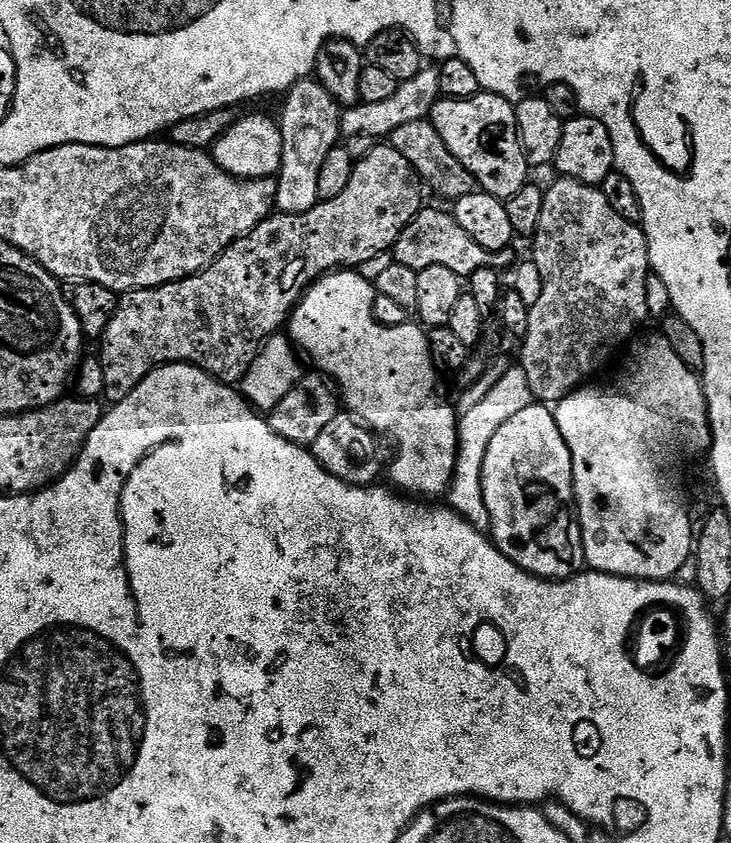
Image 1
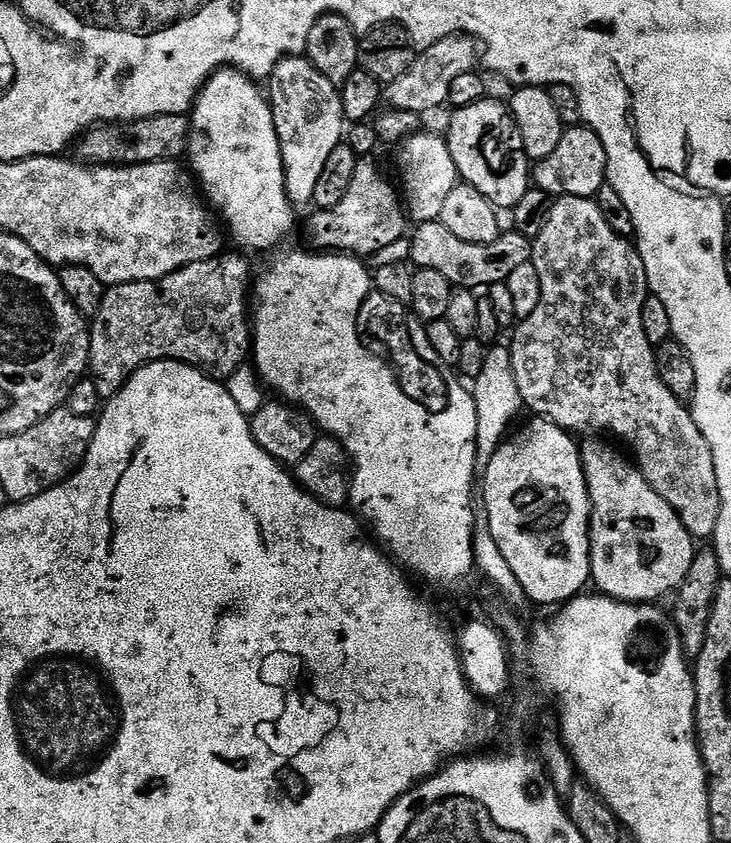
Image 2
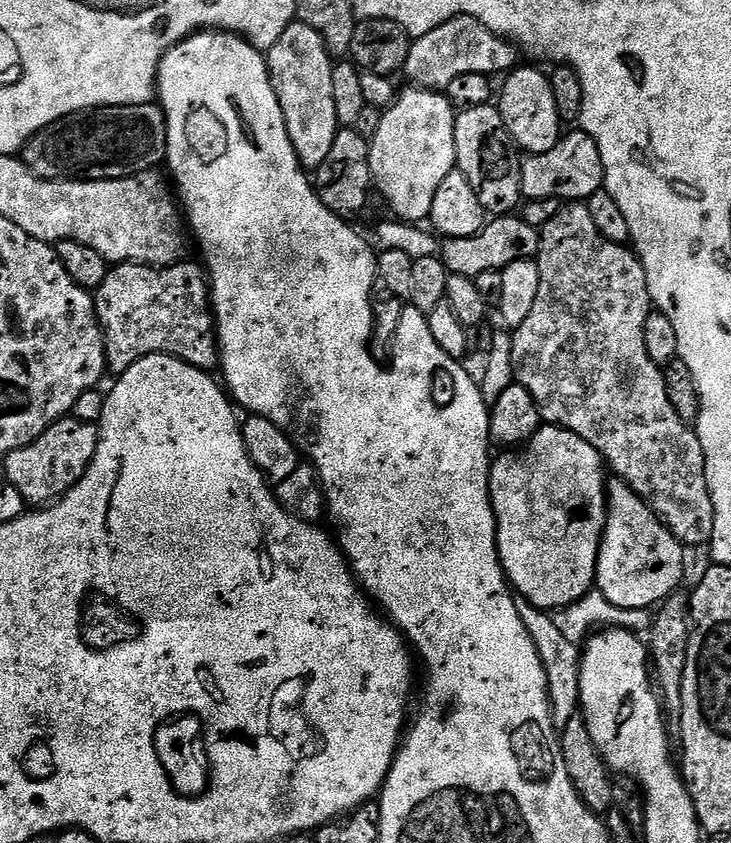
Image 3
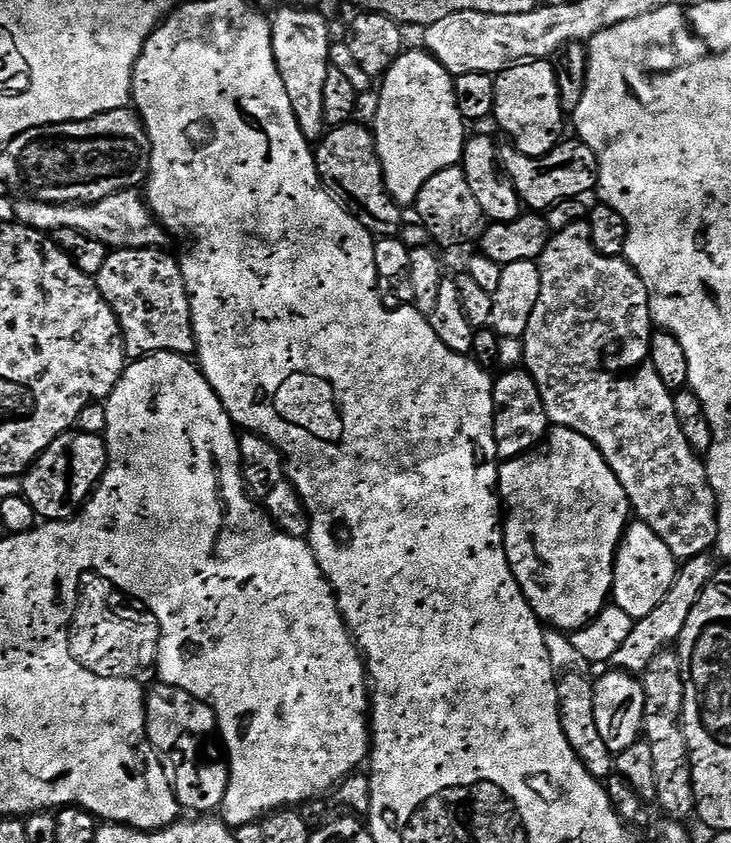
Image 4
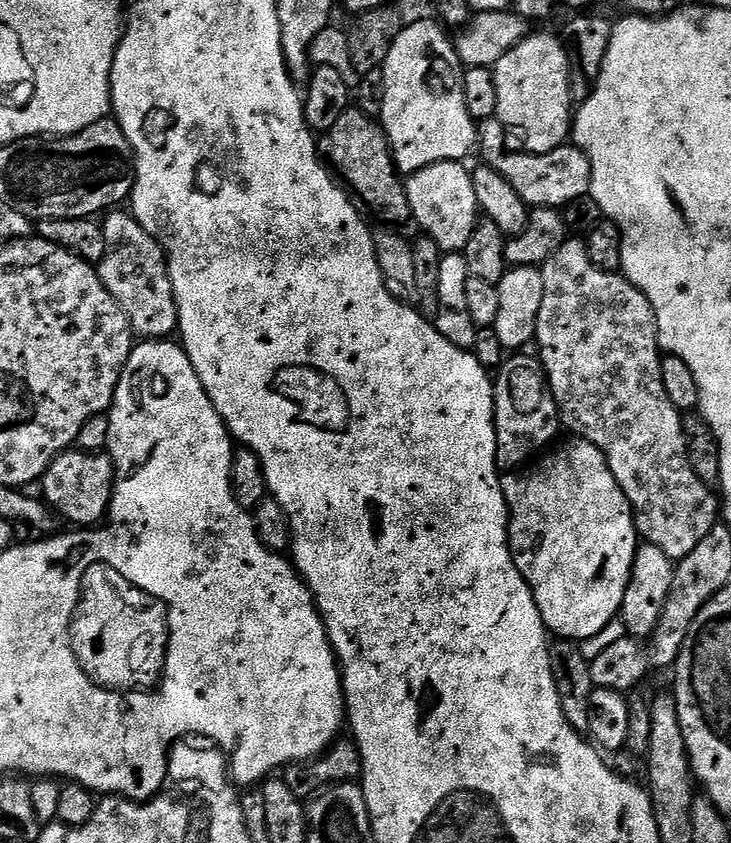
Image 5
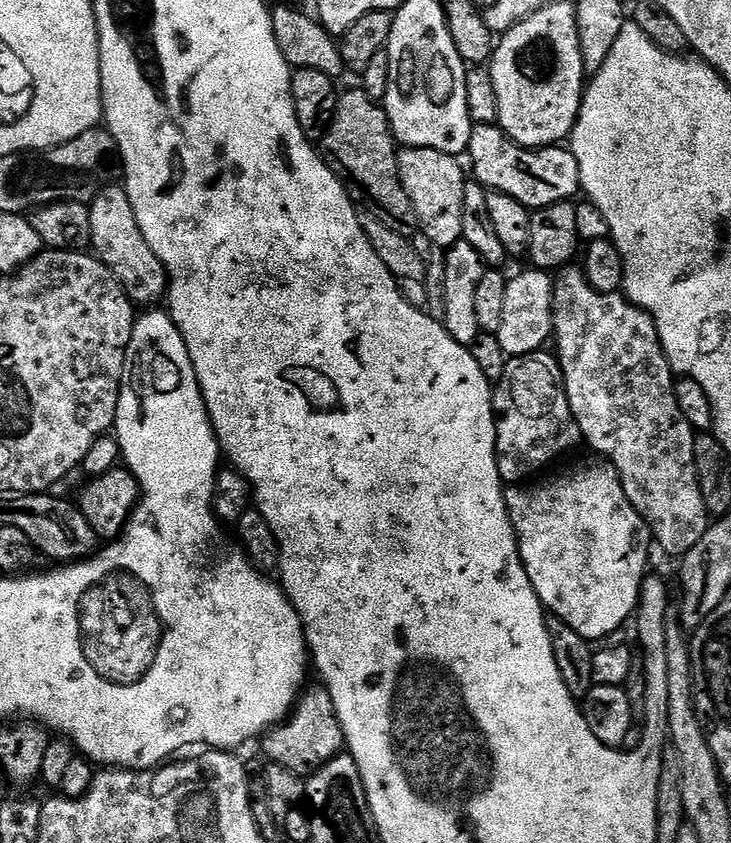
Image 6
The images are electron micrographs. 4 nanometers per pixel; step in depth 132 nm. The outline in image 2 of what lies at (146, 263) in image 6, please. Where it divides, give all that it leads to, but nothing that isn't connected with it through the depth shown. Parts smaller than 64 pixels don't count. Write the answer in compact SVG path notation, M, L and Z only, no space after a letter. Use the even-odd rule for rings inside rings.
M189 260L157 276L116 278L105 287L104 301L95 309L96 371L94 379L105 393L117 392L138 366L148 360L185 360L217 378L229 378L246 360L246 337L242 327L242 284L236 272L220 260Z

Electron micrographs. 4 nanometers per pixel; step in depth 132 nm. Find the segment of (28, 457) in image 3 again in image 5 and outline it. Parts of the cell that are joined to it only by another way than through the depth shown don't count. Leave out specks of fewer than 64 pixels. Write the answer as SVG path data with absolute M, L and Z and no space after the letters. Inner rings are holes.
M69 450L60 453L54 458L54 462L42 477L44 489L43 501L56 513L57 517L69 520L72 526L96 526L107 517L108 507L112 501L112 487L116 484L116 466L112 463L112 457L107 454L85 452L81 450Z

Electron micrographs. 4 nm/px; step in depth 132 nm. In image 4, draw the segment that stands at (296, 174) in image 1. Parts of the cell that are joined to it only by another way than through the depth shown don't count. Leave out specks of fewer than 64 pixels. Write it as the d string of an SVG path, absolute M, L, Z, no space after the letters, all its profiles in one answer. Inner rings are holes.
M289 6L275 17L271 17L272 49L282 86L290 94L290 106L294 106L294 118L309 142L319 141L326 131L322 93L326 86L326 74L332 59L332 44L328 40L329 21L318 12L309 12L302 8Z

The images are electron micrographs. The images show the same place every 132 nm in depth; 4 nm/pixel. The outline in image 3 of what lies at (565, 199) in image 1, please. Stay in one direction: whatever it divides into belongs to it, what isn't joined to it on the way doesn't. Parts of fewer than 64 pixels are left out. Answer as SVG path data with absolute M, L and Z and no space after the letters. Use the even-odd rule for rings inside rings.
M568 202L560 207L558 214L546 222L544 228L539 229L540 249L536 251L535 261L540 275L540 285L538 286L538 298L534 298L534 306L530 310L526 322L518 326L511 333L513 342L513 374L515 383L521 384L526 390L530 390L530 398L540 411L541 421L545 425L565 428L574 434L581 436L590 446L594 446L604 457L607 467L612 468L619 479L625 480L652 508L653 512L660 517L662 523L672 530L677 540L685 546L691 544L707 545L714 534L714 502L710 498L710 490L706 482L706 458L702 450L702 442L697 438L695 431L689 425L678 418L674 406L670 406L670 398L666 398L666 382L661 365L655 364L646 354L646 337L642 335L642 330L646 326L646 318L649 312L653 311L654 305L650 298L650 290L646 282L646 270L642 266L639 256L631 247L615 244L602 234L598 234L598 226L594 226L594 218L590 218L590 210L587 203Z

